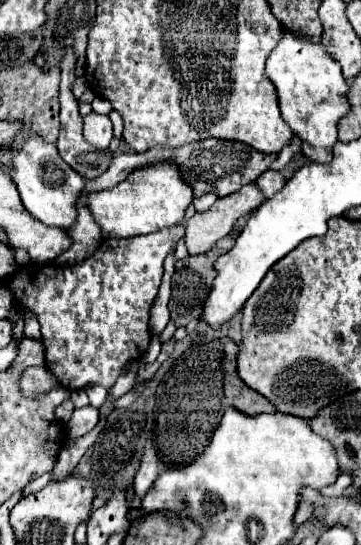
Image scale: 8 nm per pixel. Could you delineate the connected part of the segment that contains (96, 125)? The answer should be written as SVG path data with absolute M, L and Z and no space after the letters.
M90 112L84 118L84 138L96 148L108 148L112 136L112 122L106 114Z

